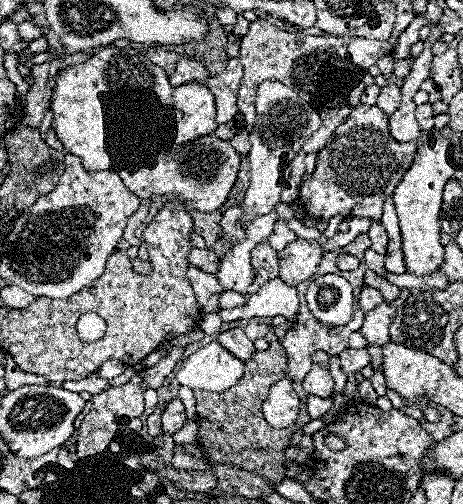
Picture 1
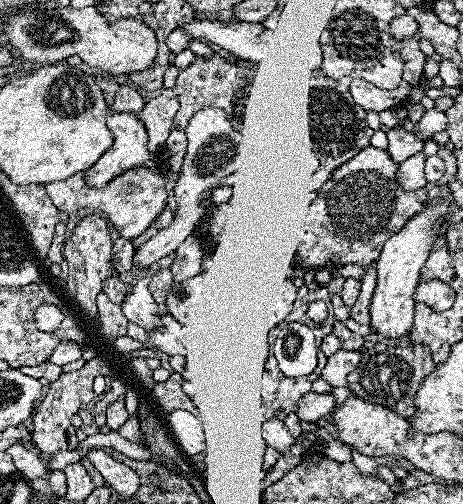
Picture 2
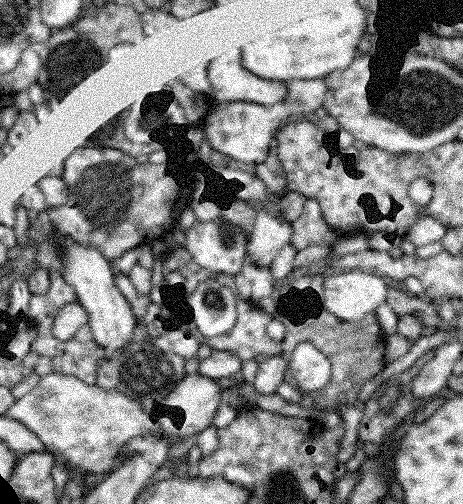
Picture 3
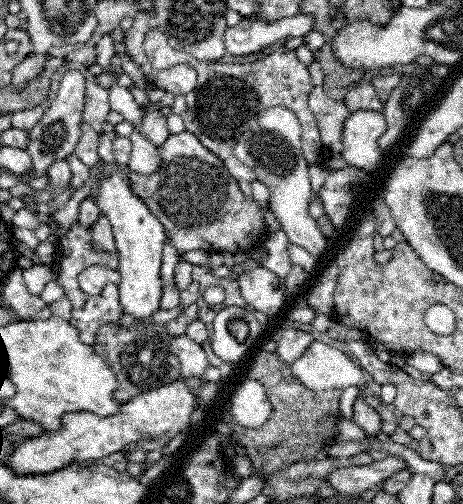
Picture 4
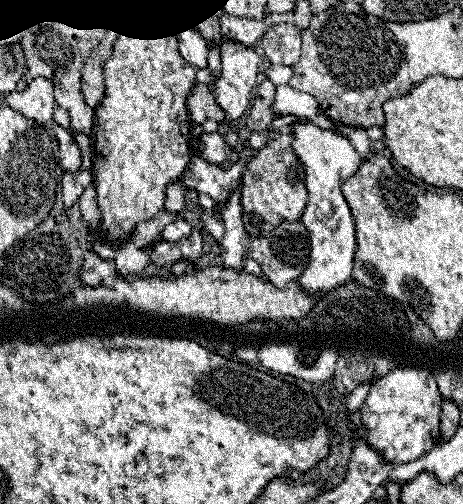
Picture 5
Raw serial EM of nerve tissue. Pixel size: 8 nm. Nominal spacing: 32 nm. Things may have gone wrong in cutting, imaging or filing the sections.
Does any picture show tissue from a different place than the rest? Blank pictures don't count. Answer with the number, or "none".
5

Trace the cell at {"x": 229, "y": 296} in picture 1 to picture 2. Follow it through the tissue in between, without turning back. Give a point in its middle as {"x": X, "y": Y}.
{"x": 134, "y": 332}

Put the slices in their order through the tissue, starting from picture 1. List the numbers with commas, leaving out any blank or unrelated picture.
1, 4, 2, 3

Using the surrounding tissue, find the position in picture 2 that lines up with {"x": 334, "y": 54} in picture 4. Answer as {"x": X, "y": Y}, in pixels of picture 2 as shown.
{"x": 153, "y": 55}

